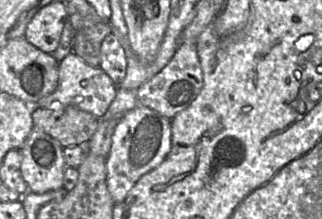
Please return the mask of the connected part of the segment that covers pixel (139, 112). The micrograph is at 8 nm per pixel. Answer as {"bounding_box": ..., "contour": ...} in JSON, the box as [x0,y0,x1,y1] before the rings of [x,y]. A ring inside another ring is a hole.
{"bounding_box":[106,104,171,203],"contour":[[[139,104],[117,123],[106,160],[106,185],[116,203],[124,202],[137,180],[159,166],[171,149],[171,120]]]}

